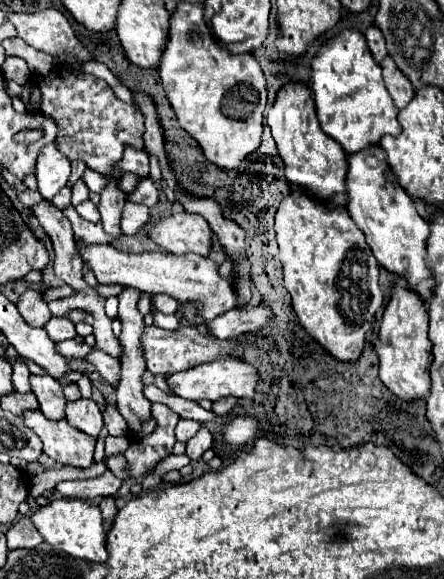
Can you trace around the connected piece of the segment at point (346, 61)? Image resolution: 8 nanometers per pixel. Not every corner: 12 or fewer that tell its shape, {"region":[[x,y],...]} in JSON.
{"region":[[342,29],[312,59],[322,131],[346,153],[400,133],[366,37]]}

